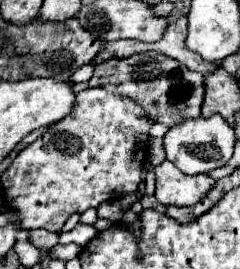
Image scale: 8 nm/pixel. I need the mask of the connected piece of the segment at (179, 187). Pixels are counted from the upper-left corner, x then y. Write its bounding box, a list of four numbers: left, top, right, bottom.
[155,161,215,207]

